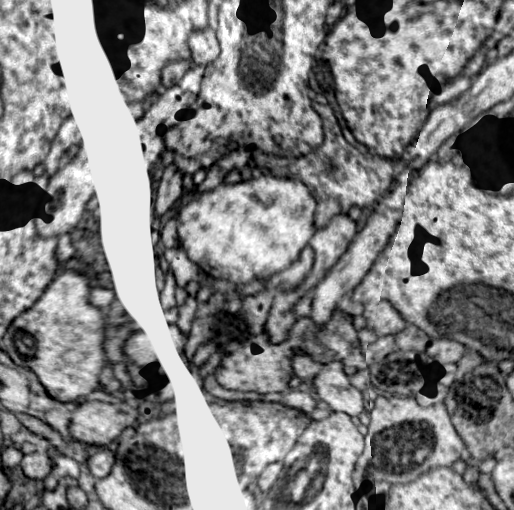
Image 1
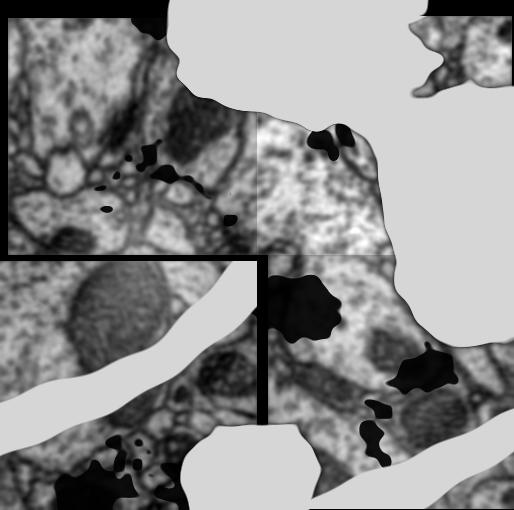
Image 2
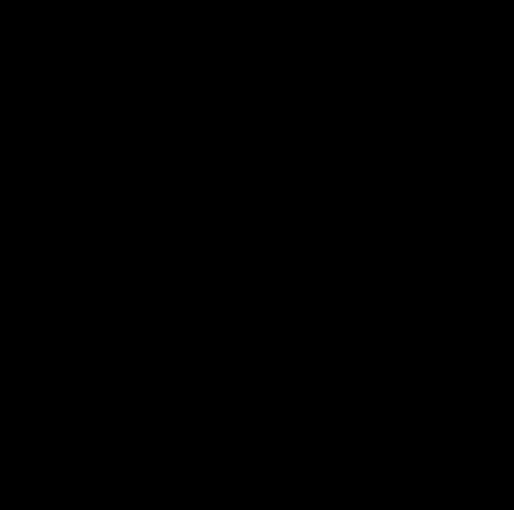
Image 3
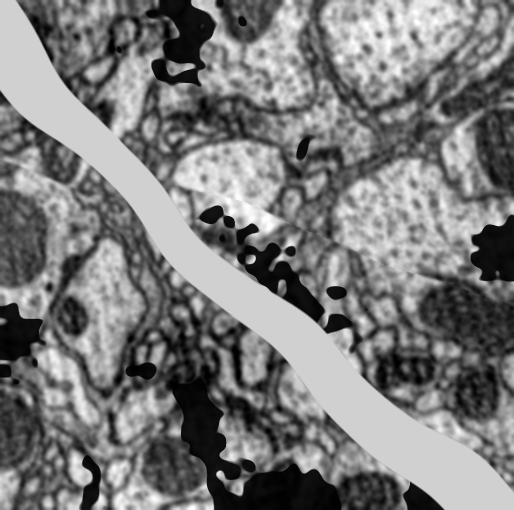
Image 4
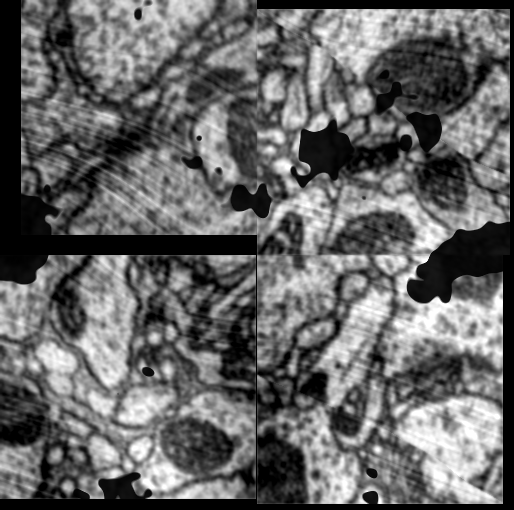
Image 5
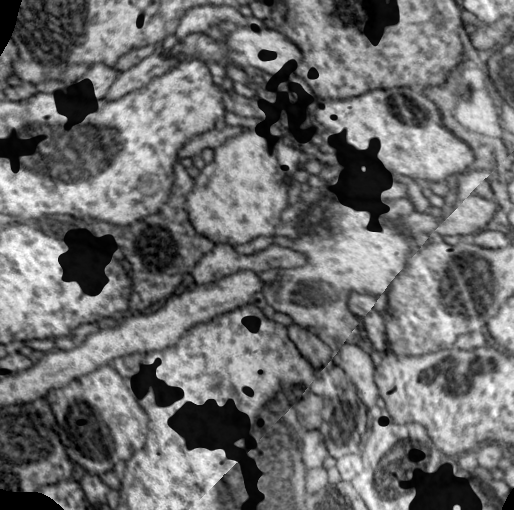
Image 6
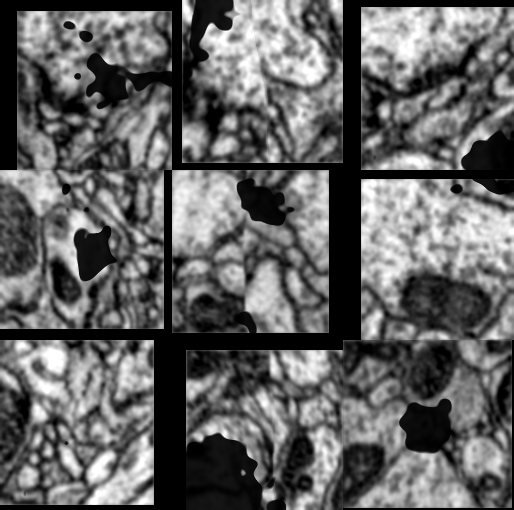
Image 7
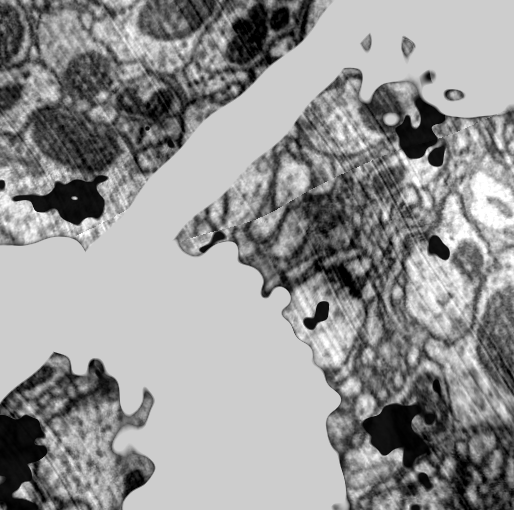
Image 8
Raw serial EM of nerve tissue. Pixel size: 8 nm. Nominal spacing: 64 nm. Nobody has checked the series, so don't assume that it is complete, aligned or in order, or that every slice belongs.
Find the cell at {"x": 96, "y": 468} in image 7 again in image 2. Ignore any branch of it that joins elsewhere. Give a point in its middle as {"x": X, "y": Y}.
{"x": 177, "y": 193}

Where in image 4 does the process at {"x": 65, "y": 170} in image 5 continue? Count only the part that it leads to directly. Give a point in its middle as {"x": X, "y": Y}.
{"x": 316, "y": 185}

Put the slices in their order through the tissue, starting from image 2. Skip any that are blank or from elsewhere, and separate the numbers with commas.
2, 6, 1, 5, 4, 8, 7

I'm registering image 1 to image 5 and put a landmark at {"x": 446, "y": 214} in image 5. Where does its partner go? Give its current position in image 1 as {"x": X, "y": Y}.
{"x": 470, "y": 423}

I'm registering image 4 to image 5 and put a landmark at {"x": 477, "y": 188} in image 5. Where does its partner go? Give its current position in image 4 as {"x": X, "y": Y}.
{"x": 513, "y": 404}

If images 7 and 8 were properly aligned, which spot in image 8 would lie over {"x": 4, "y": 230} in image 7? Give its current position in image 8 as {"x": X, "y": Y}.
{"x": 511, "y": 332}

